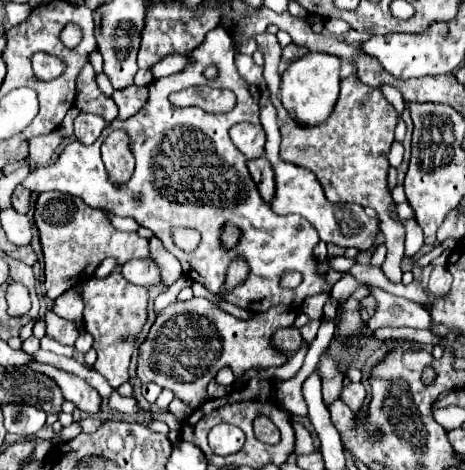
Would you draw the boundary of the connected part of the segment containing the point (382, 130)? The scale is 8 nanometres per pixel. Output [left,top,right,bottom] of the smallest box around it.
[256,32,406,284]

